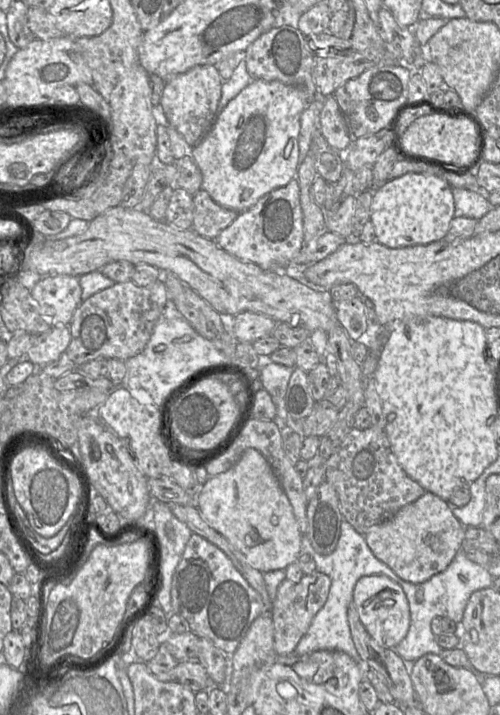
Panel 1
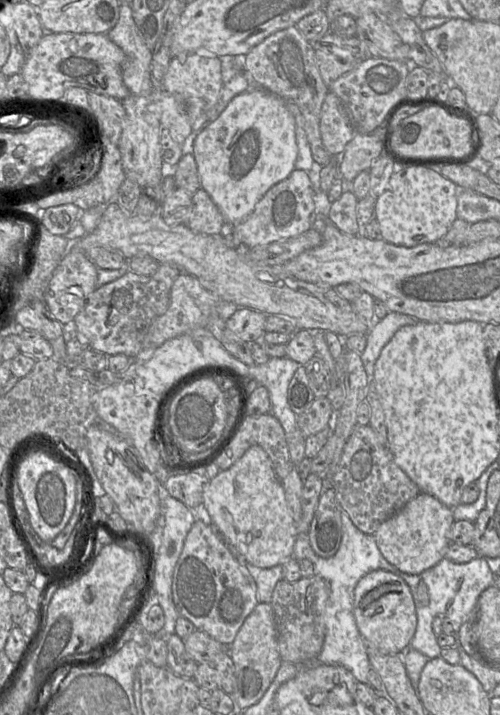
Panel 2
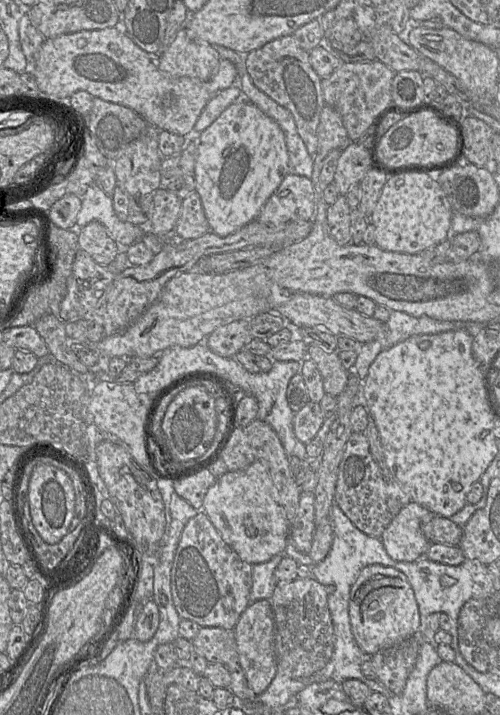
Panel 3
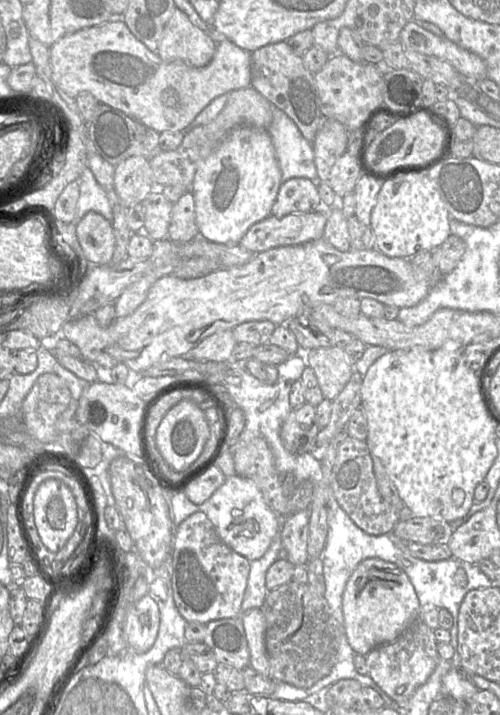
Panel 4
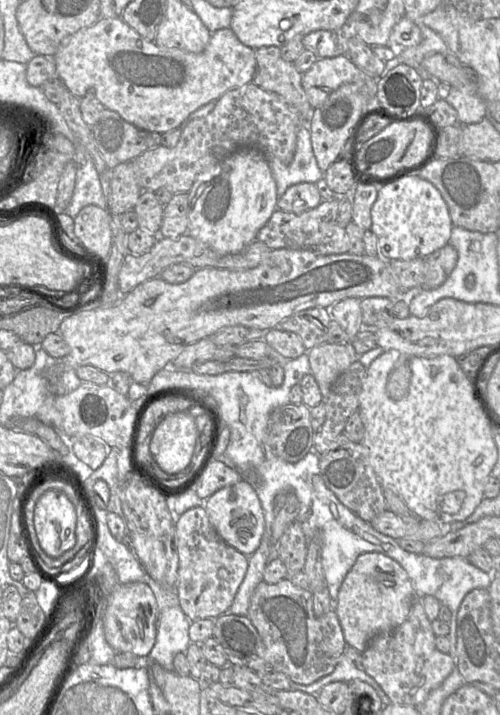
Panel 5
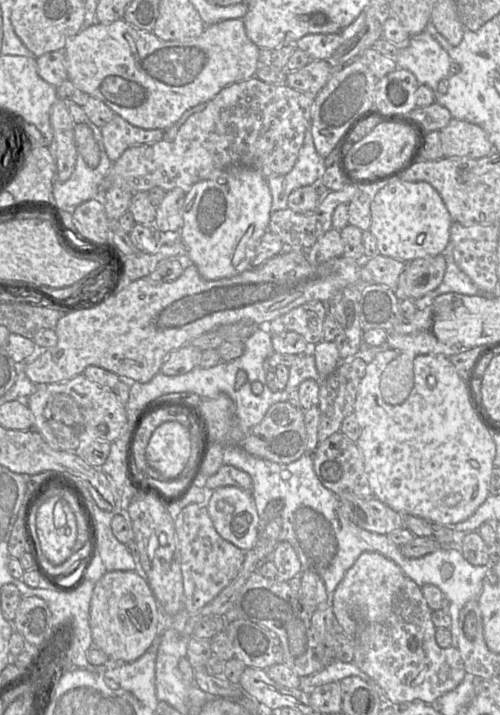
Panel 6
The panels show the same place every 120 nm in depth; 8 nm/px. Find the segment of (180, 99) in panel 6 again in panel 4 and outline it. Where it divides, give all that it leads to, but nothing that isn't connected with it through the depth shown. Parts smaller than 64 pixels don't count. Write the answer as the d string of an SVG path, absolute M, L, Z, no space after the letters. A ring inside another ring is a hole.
M121 17L63 36L49 47L53 82L69 97L89 92L99 103L122 111L158 133L182 131L215 98L251 86L251 53L224 39L216 44L212 60L204 67L194 68L182 61L164 62L130 32Z

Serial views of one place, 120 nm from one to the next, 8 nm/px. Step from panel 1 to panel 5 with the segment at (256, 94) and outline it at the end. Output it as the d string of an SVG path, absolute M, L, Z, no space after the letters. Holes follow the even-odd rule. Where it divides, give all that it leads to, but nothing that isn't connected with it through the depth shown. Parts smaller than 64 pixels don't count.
M242 148L199 173L188 192L187 234L219 255L237 254L256 240L259 230L277 209L277 187L266 156L254 148Z

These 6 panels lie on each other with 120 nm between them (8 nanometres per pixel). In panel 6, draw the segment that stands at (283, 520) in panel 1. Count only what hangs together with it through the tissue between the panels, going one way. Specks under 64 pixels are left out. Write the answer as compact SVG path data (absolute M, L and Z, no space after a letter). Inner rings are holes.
M233 486L218 487L207 508L223 539L245 553L256 545L260 518L252 492Z

